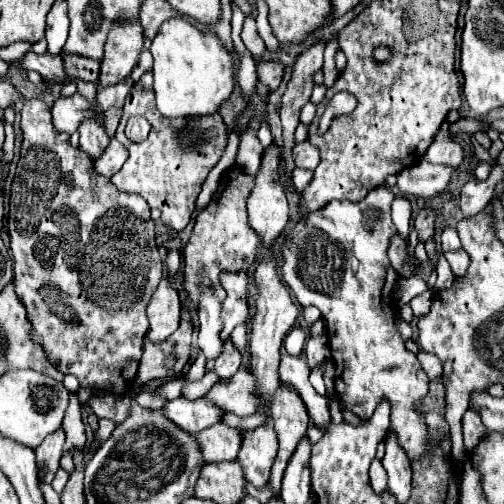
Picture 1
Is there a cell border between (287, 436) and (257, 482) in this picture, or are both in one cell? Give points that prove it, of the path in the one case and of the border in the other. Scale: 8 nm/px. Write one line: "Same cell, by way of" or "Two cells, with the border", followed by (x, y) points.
Two cells, with the border (268, 487), (271, 476), (271, 469), (274, 465), (274, 460), (276, 459), (279, 446), (277, 434), (272, 422)

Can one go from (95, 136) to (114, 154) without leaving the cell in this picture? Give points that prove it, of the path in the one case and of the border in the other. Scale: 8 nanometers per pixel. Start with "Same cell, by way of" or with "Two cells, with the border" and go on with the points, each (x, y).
Two cells, with the border (93, 160), (97, 160), (100, 156), (102, 156), (104, 150), (106, 150), (106, 148), (108, 147), (108, 144), (110, 144), (111, 139)

